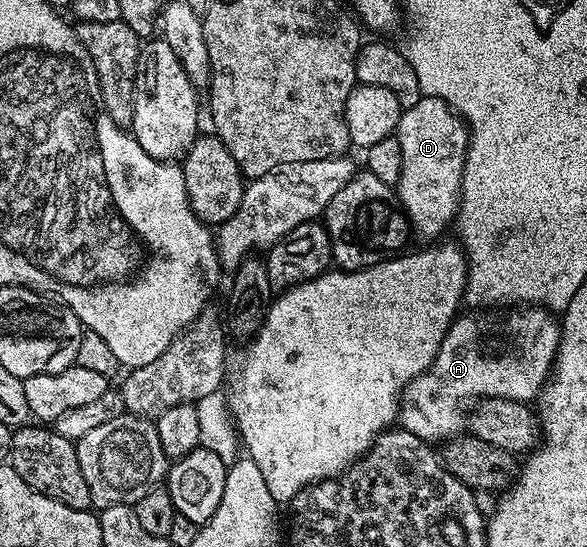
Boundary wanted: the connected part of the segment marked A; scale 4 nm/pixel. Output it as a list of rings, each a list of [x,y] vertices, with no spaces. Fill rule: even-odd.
[[[545,307],[519,309],[519,312],[463,311],[455,315],[434,361],[402,389],[397,423],[424,441],[445,442],[467,427],[468,409],[477,401],[486,398],[533,401],[552,371],[562,329],[555,313]]]

